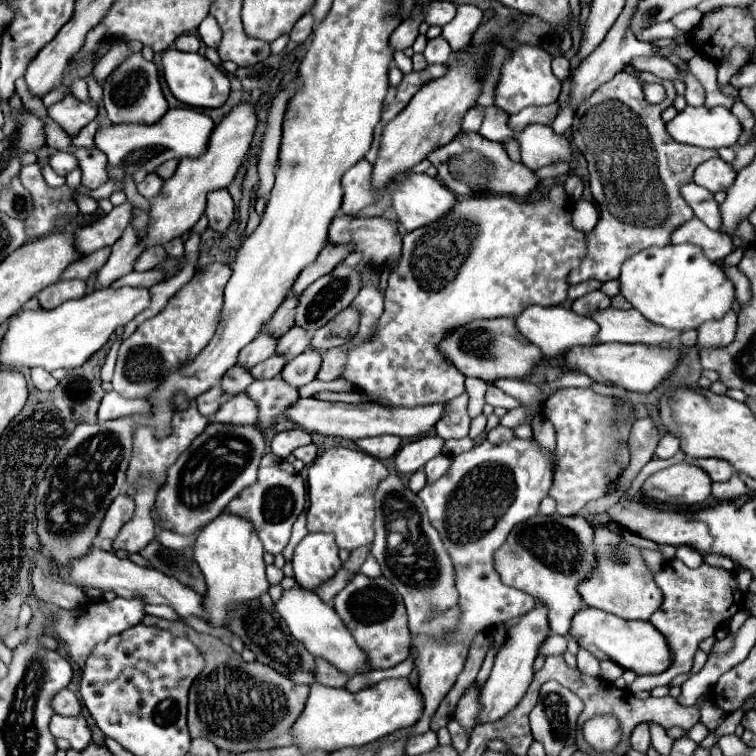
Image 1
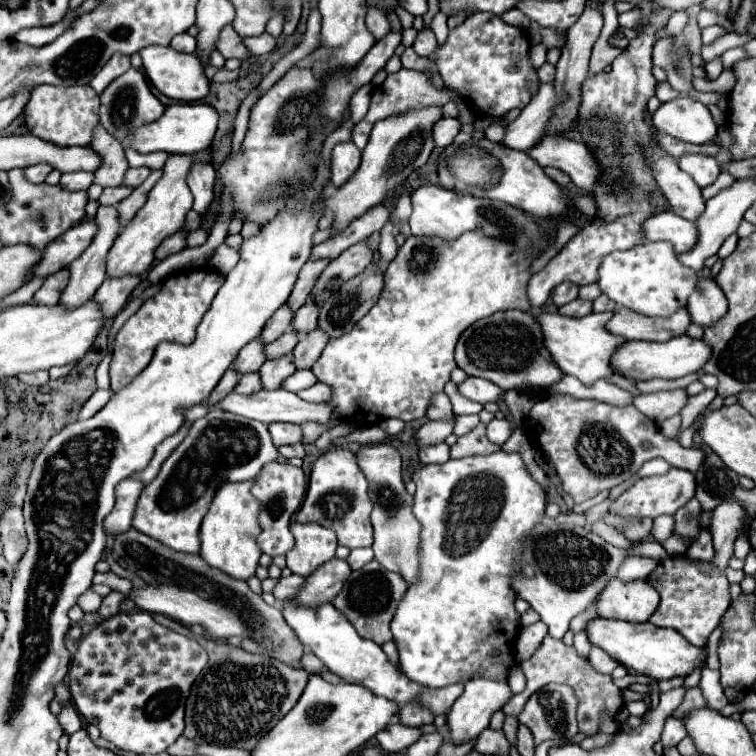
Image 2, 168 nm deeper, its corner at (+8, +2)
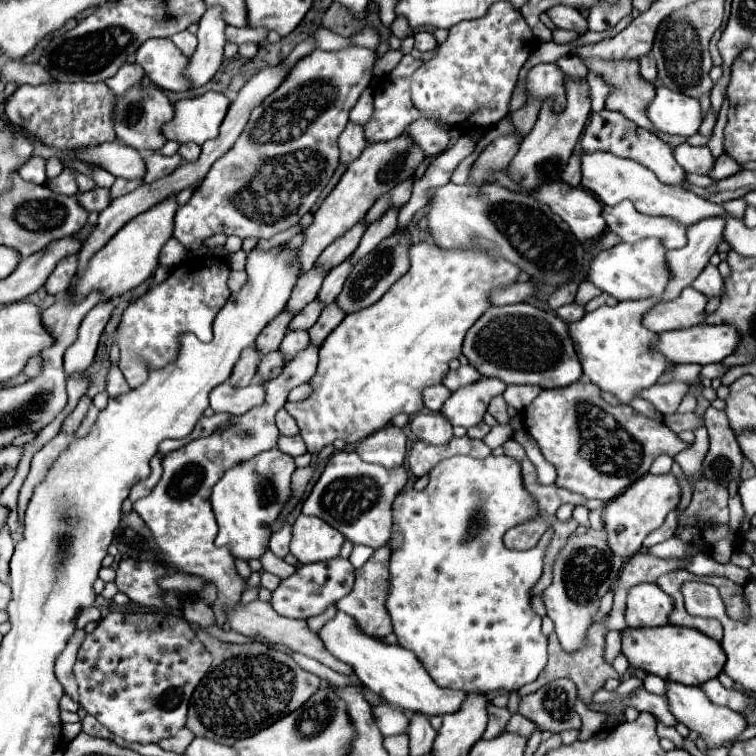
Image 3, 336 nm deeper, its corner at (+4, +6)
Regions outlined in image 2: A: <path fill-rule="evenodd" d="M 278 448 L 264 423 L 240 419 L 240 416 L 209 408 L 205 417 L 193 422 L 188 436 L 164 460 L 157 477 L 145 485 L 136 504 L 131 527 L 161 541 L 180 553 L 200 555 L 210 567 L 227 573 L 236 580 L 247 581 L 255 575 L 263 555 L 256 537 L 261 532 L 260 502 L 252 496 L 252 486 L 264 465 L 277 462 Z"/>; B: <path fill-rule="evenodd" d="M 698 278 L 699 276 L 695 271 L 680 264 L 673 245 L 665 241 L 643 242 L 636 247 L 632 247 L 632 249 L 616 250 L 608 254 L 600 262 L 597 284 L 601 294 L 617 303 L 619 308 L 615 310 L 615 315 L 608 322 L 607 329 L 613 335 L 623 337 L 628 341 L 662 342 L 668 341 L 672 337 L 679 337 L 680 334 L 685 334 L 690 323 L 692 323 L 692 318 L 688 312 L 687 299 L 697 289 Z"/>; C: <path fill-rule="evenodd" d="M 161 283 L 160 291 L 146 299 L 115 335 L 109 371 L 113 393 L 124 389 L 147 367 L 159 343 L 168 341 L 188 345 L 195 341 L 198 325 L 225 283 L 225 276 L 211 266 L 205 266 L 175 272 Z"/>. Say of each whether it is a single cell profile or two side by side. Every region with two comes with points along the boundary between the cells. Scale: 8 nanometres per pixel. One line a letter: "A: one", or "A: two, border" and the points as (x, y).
A: two, border (254, 480), (225, 481), (215, 491), (200, 521), (199, 554)
B: two, border (619, 306), (625, 306), (652, 316), (668, 316), (680, 306), (686, 306)
C: one

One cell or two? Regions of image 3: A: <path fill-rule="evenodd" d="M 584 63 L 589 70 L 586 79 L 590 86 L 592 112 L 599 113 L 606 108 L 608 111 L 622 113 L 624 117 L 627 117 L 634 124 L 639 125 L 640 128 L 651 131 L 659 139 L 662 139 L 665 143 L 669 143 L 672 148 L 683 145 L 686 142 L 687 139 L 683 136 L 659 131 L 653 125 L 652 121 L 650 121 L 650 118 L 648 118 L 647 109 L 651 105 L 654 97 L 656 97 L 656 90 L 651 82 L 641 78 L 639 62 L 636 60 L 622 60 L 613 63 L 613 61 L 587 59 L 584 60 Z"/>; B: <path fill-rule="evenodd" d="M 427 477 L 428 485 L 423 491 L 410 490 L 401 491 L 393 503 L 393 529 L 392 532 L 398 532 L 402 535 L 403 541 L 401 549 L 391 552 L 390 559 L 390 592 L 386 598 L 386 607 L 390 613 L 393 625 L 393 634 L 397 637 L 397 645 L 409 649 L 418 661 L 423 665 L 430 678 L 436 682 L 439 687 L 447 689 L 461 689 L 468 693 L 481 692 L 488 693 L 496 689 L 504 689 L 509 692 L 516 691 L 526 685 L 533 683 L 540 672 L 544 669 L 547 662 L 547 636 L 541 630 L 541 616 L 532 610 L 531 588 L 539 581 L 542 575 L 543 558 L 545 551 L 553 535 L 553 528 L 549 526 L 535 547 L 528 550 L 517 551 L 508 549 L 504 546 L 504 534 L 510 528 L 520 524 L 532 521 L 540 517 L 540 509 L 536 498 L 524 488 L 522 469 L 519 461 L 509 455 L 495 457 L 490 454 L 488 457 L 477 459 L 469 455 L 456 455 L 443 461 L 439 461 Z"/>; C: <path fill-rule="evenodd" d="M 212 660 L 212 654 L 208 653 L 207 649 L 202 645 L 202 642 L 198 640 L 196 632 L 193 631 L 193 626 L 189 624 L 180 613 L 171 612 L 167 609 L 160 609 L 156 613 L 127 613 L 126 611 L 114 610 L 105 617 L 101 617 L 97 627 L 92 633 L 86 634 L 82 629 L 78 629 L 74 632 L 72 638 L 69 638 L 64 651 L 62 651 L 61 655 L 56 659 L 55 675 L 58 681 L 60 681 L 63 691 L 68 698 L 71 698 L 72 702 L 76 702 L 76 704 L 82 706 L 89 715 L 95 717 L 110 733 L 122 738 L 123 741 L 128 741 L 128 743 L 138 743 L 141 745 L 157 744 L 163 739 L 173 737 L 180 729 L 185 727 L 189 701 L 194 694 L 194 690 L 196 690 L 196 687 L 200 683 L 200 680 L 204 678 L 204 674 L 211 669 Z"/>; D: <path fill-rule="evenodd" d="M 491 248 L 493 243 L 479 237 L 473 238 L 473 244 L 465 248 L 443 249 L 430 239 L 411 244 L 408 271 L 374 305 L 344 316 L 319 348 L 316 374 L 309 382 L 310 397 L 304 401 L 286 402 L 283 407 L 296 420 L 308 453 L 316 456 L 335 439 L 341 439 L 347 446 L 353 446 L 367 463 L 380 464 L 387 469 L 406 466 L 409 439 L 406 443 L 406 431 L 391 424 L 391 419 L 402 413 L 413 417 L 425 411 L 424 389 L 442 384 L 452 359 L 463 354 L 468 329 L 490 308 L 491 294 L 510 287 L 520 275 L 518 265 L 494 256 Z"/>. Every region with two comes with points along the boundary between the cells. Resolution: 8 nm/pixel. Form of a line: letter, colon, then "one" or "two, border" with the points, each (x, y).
A: two, border (589, 71), (593, 70), (599, 74), (612, 87), (612, 91), (604, 101), (605, 107)
B: one
C: two, border (87, 634), (79, 644), (72, 665), (72, 671), (78, 687), (79, 703)
D: two, border (390, 424), (388, 423), (375, 430), (353, 446)

